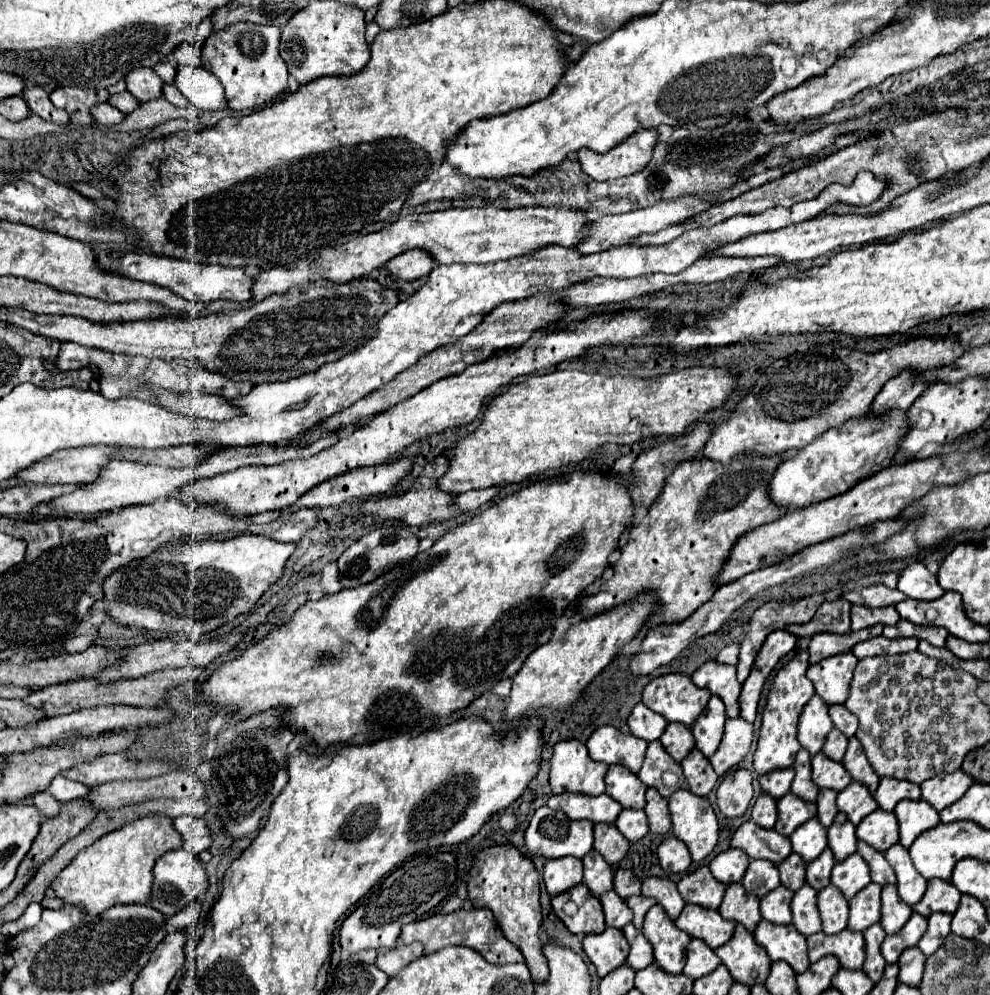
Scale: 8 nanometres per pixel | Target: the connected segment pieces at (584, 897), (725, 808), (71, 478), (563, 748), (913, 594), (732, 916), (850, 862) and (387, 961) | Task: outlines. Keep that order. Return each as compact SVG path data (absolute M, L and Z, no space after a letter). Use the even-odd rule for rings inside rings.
M577 884L569 892L555 896L551 900L551 906L553 906L553 912L557 914L557 918L573 934L593 934L593 932L601 934L605 930L605 918L603 918L601 902L593 894L589 894L589 888L585 884ZM567 900L573 900L579 906L575 916L567 916L563 912L563 904Z
M749 770L729 772L717 788L717 806L723 816L737 818L743 816L751 798L753 798L753 778Z
M119 446L71 448L69 452L55 452L45 464L33 464L33 468L17 476L23 478L25 484L91 484L119 454Z
M563 740L553 750L549 784L553 794L579 792L597 796L605 792L605 772L607 766L591 760L583 742Z
M921 562L909 564L899 574L897 588L907 598L915 598L915 600L935 600L945 592L945 590L941 590L937 578Z
M729 884L725 898L719 906L719 912L725 920L733 920L743 924L749 932L757 928L761 922L759 898L743 888L743 884Z
M855 852L849 858L837 862L831 872L831 884L835 884L847 900L851 900L859 890L863 890L871 882L869 866Z
M399 944L393 950L379 948L377 952L379 954L377 954L375 966L381 968L387 976L395 976L397 972L401 972L405 966L409 966L415 960L415 954L413 954L411 946L405 946L405 944Z

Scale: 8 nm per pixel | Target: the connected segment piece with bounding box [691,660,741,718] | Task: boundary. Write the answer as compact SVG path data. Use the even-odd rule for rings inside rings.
M711 660L705 662L701 668L697 668L691 678L699 688L707 688L711 694L717 694L725 702L729 718L739 716L741 684L735 678L735 666L727 666Z

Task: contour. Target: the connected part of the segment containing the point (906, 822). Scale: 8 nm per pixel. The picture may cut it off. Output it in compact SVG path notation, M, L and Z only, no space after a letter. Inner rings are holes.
M901 800L895 808L895 816L899 820L899 834L901 834L901 844L905 848L911 846L911 842L925 830L933 828L939 824L939 814L937 810L927 804L925 800Z

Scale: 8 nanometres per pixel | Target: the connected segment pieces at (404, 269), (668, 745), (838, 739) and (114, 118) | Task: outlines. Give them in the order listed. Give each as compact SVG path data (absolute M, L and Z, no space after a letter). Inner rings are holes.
M405 252L405 256L397 256L397 260L389 260L389 264L385 266L387 274L405 282L429 274L431 268L433 268L433 260L429 260L425 252Z
M669 724L659 742L677 762L681 762L695 748L695 738L685 724Z
M833 728L833 730L829 732L829 736L827 736L825 746L823 746L823 754L829 756L831 760L841 762L843 756L845 756L845 750L847 750L847 742L849 742L847 736L845 736L841 730Z
M107 102L95 104L95 108L91 108L91 116L99 124L119 124L125 118L125 114L121 114L117 108L113 108Z

